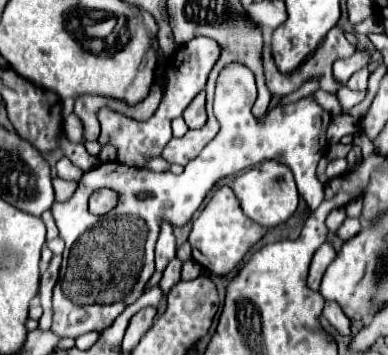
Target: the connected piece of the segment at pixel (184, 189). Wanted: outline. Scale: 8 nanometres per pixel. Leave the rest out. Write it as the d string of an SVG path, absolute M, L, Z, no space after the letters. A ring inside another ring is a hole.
M230 63L221 71L214 95L214 115L220 123L220 131L180 175L172 175L168 171L152 173L146 169L132 169L128 165L120 165L118 161L100 163L82 175L76 193L68 201L56 201L52 205L52 217L66 243L60 279L54 287L52 299L54 333L76 339L88 331L104 331L110 327L124 307L144 293L144 285L154 273L154 245L160 233L160 223L167 221L173 227L186 225L208 191L222 177L236 175L260 161L280 161L294 173L296 187L308 207L312 211L318 209L324 199L324 185L314 173L318 161L328 149L326 132L331 115L310 95L296 103L278 105L268 111L264 121L258 121L252 113L240 111L248 107L236 105L236 79L250 77L250 69L242 63ZM104 185L126 185L126 201L118 203L106 215L92 215L88 211L88 199L92 191L102 189ZM140 193L148 193L152 197L140 201Z

